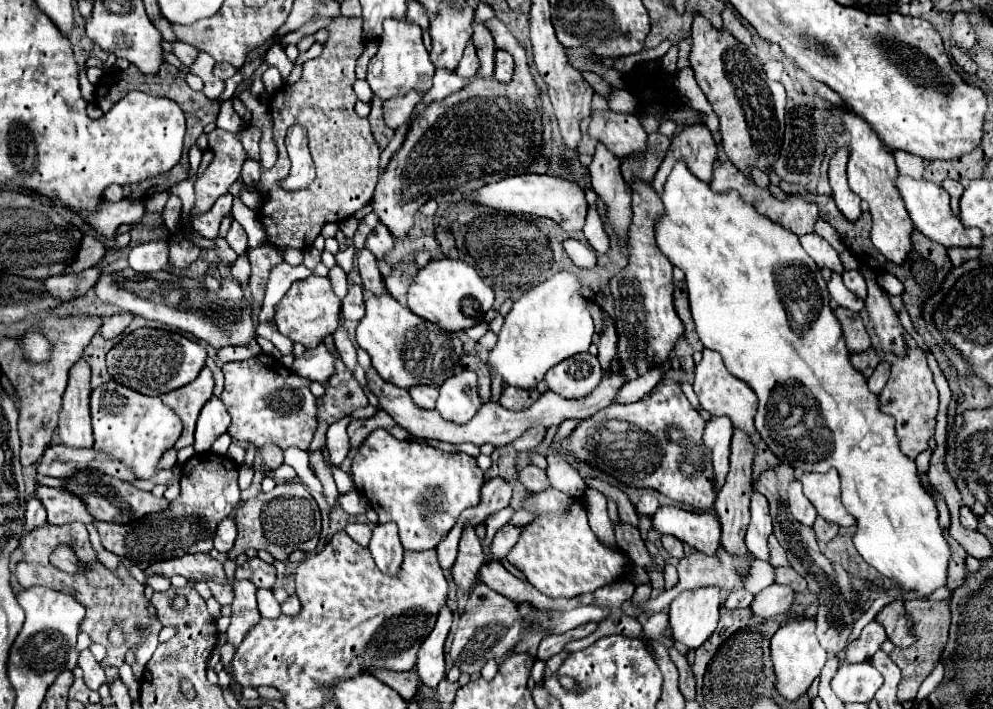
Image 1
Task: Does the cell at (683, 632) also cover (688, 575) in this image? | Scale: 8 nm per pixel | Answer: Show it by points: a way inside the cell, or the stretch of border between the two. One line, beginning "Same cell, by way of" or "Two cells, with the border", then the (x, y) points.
Two cells, with the border (667, 612), (668, 606), (678, 596), (680, 596), (681, 593), (684, 592), (695, 591), (695, 589), (700, 588), (719, 588), (724, 595)

